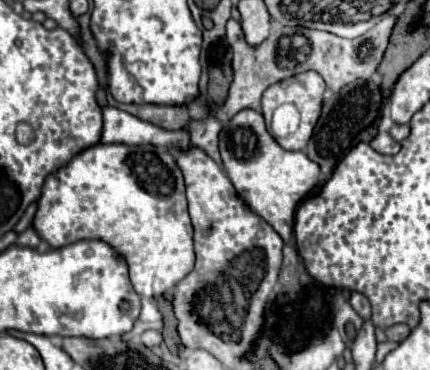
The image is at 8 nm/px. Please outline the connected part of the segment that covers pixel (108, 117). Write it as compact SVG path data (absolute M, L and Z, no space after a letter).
M115 107L103 109L103 133L101 143L123 143L123 145L157 145L173 153L187 151L191 147L189 131L165 131L153 123L141 121Z

